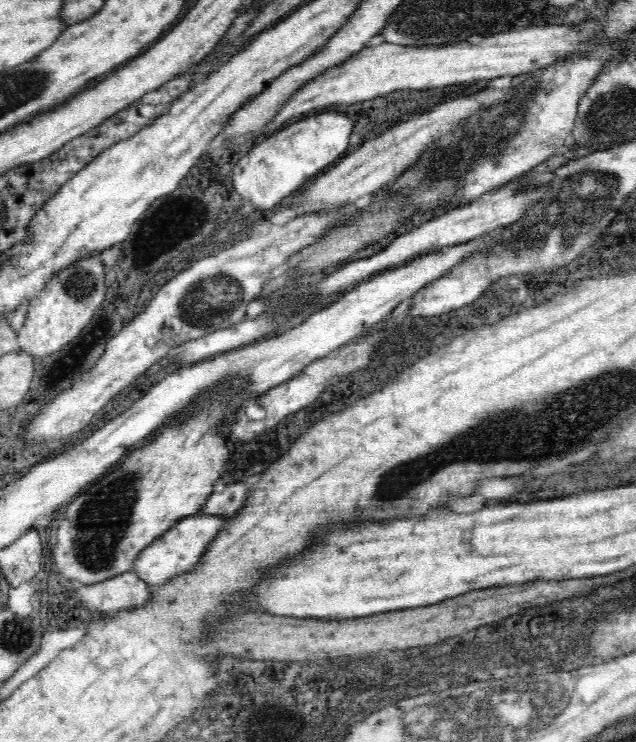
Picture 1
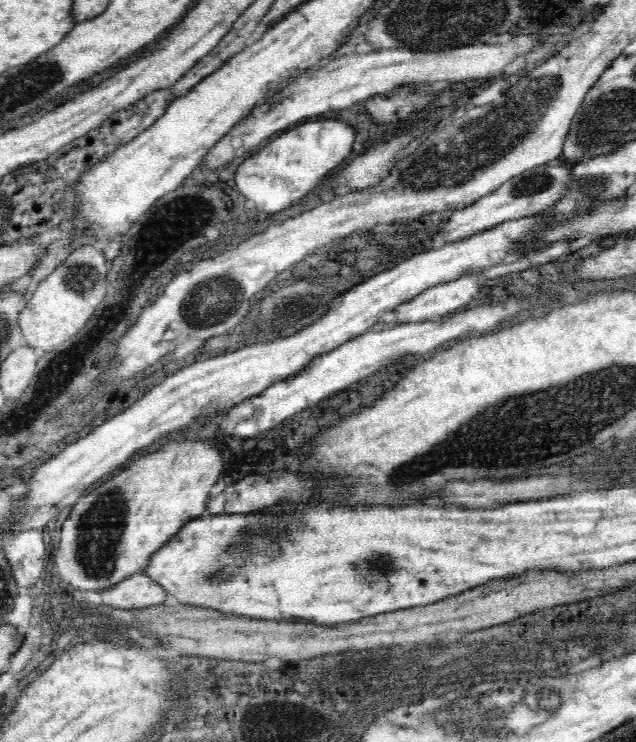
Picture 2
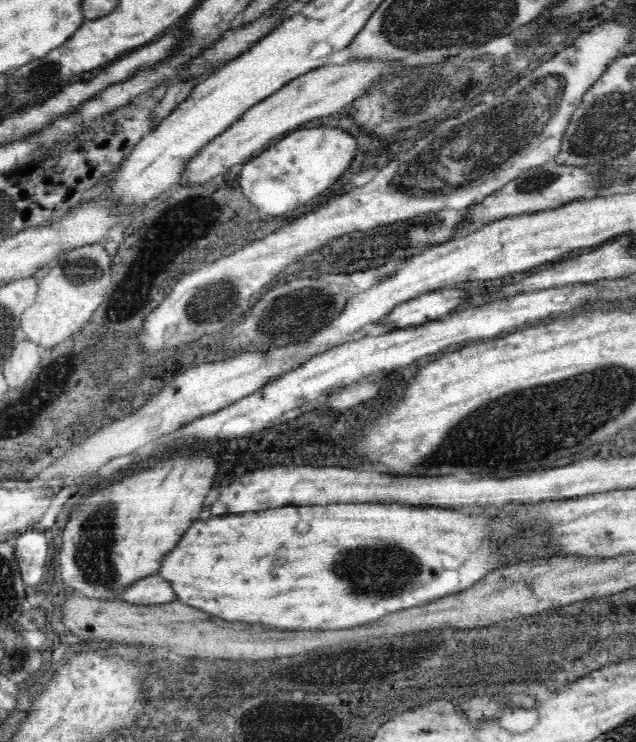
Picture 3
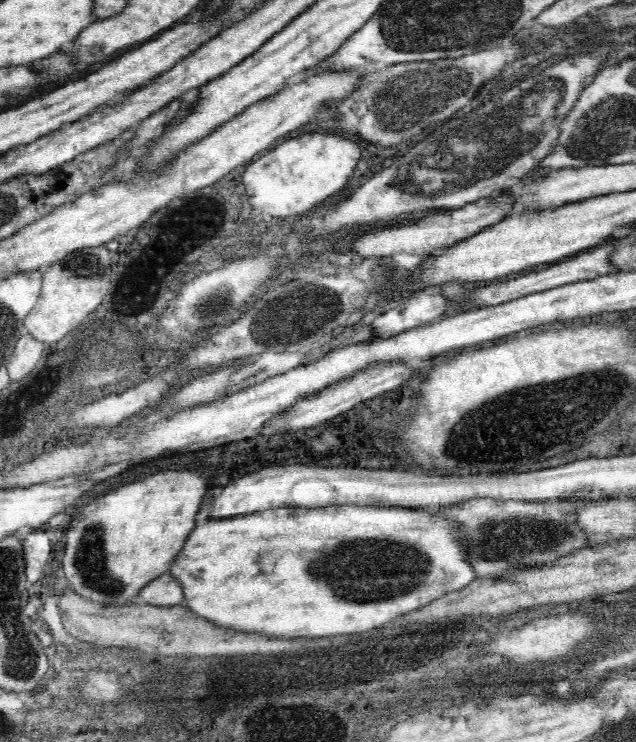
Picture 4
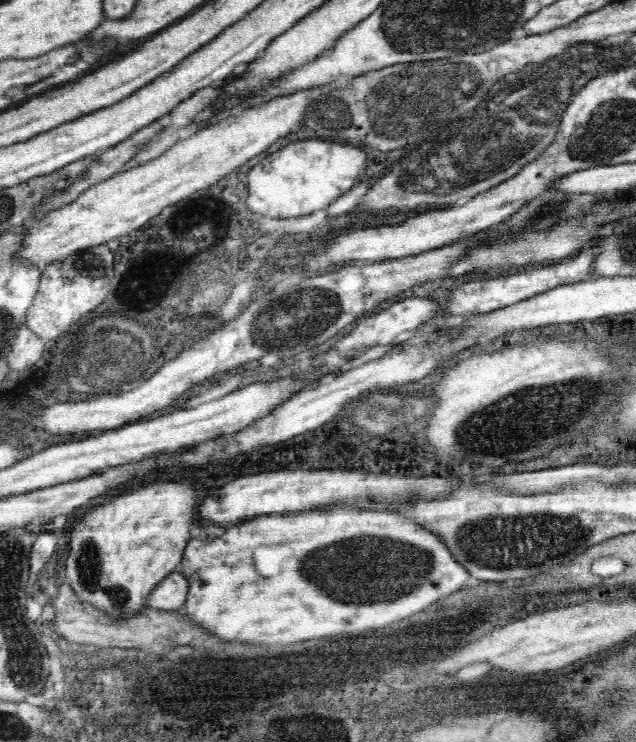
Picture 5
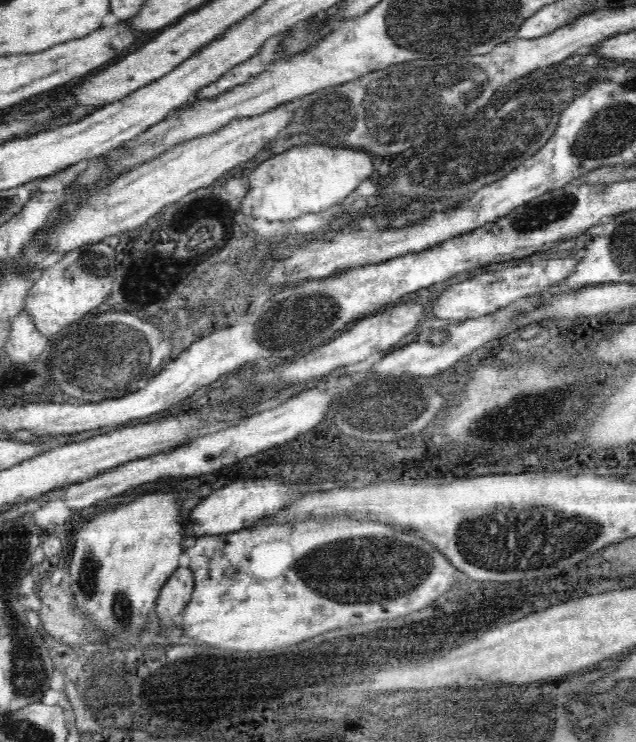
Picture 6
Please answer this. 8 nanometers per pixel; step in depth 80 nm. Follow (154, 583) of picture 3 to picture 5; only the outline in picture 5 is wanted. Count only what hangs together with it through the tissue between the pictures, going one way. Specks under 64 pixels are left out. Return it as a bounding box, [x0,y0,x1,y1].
[146,571,189,611]

